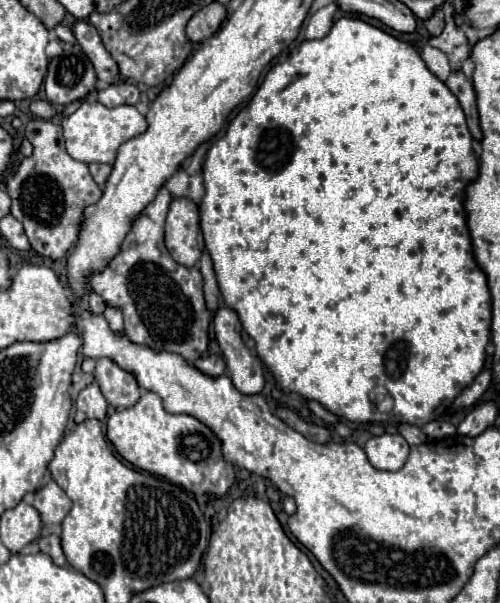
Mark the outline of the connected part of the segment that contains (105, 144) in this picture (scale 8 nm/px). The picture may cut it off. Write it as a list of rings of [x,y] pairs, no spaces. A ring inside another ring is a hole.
[[[82,102],[76,112],[72,112],[70,116],[62,120],[62,128],[64,128],[64,138],[66,138],[66,150],[74,160],[80,160],[86,164],[90,162],[114,164],[118,146],[142,134],[148,128],[148,124],[134,106],[106,108],[98,102]]]

